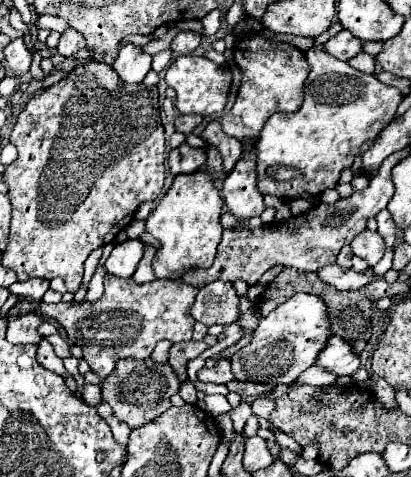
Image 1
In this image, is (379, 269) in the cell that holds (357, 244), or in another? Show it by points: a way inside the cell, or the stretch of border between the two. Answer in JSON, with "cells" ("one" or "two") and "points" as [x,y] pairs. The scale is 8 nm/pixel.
{"cells":"two","points":[[373,267],[384,257],[387,248]]}

